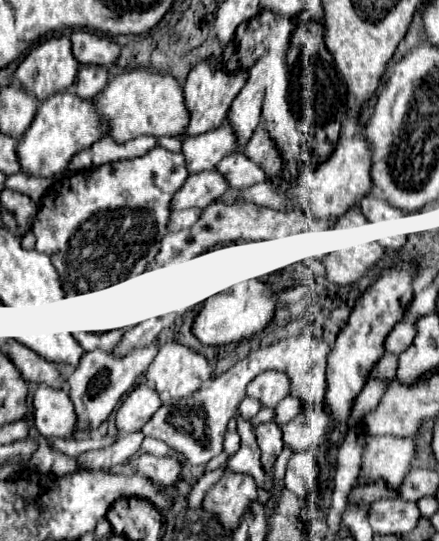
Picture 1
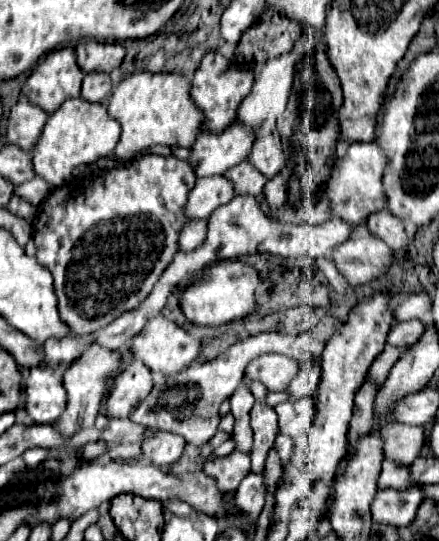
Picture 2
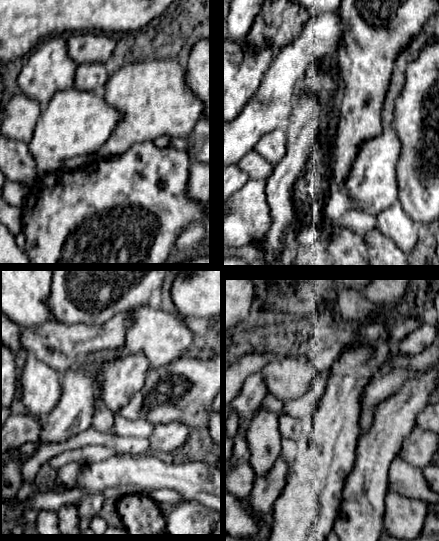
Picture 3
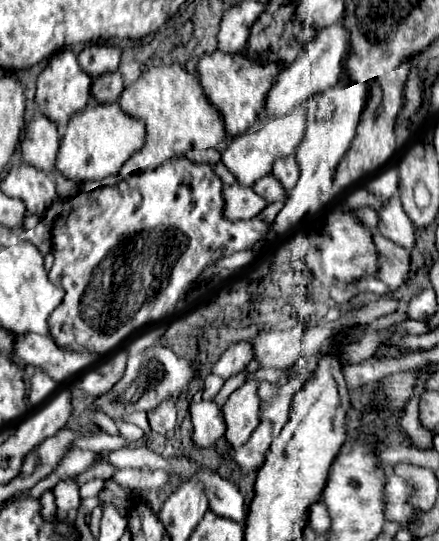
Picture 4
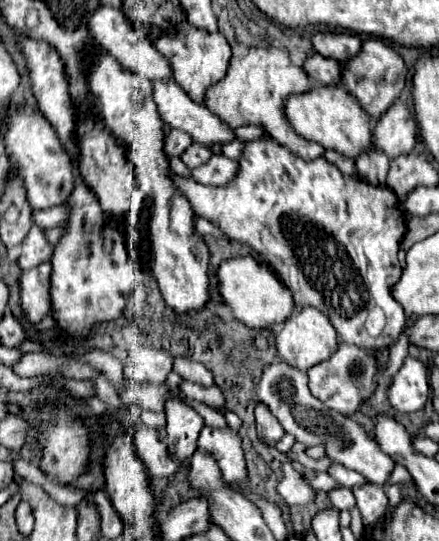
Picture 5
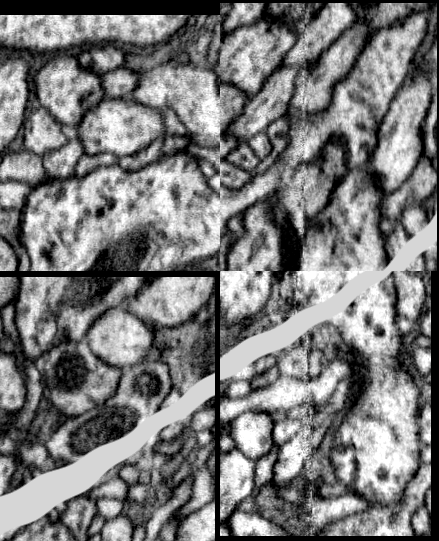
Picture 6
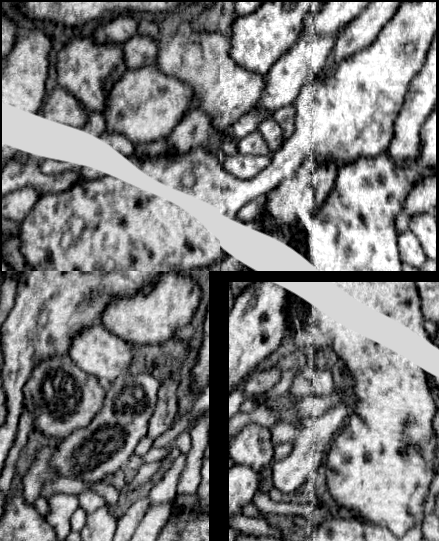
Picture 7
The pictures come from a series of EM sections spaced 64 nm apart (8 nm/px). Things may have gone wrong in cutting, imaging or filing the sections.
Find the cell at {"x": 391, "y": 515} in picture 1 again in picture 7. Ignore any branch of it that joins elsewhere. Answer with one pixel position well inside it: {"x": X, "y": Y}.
{"x": 434, "y": 530}

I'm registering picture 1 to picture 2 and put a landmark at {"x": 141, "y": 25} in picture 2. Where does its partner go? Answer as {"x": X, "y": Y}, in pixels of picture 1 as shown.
{"x": 141, "y": 23}

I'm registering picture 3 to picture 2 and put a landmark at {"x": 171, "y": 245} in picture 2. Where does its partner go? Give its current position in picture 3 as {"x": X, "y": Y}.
{"x": 160, "y": 237}

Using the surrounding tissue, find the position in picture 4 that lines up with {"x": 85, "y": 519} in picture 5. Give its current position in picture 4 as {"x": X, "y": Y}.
{"x": 358, "y": 497}

